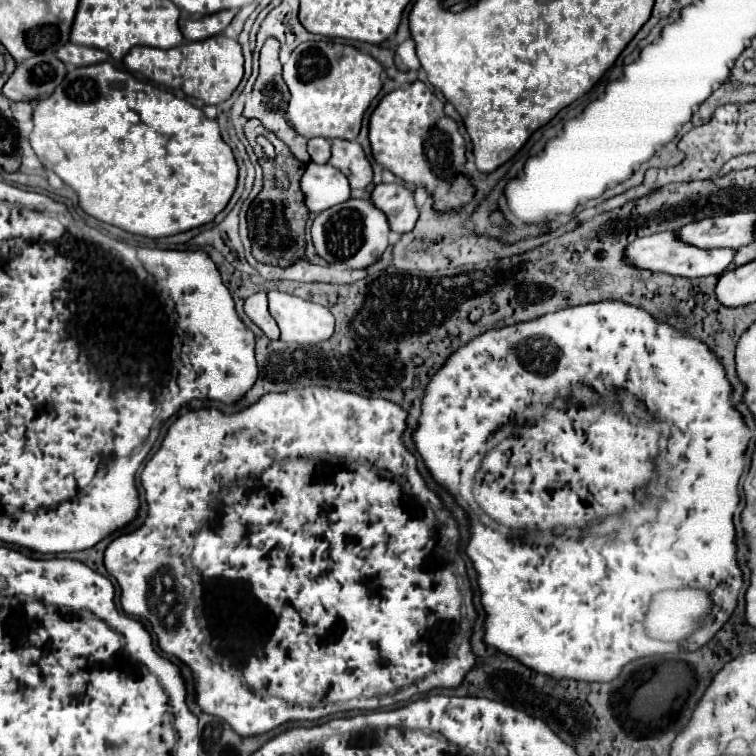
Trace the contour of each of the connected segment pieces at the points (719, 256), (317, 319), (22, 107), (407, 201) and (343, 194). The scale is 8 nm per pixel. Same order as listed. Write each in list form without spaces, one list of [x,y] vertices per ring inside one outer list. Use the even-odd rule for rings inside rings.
[[[660,232],[646,238],[636,238],[626,248],[626,256],[636,268],[644,268],[652,272],[666,272],[672,276],[686,276],[686,278],[700,278],[700,276],[710,276],[710,274],[720,276],[728,268],[728,264],[734,260],[734,252],[736,252],[734,248],[718,248],[718,250],[694,248],[692,244],[686,244],[684,240],[678,240],[676,232]]]
[[[268,292],[268,300],[270,314],[282,332],[282,342],[306,346],[328,340],[334,334],[334,316],[328,308],[284,292]]]
[[[20,102],[20,104],[12,104],[12,114],[18,122],[26,122],[32,118],[32,110],[34,104],[32,102]]]
[[[376,184],[370,200],[388,216],[390,228],[396,234],[404,234],[414,228],[418,220],[418,208],[414,204],[412,190],[408,190],[404,184]]]
[[[310,162],[302,176],[300,188],[308,210],[314,214],[320,214],[350,198],[350,182],[332,164]]]

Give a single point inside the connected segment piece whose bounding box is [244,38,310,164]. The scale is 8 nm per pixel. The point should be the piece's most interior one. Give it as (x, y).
(269, 97)

